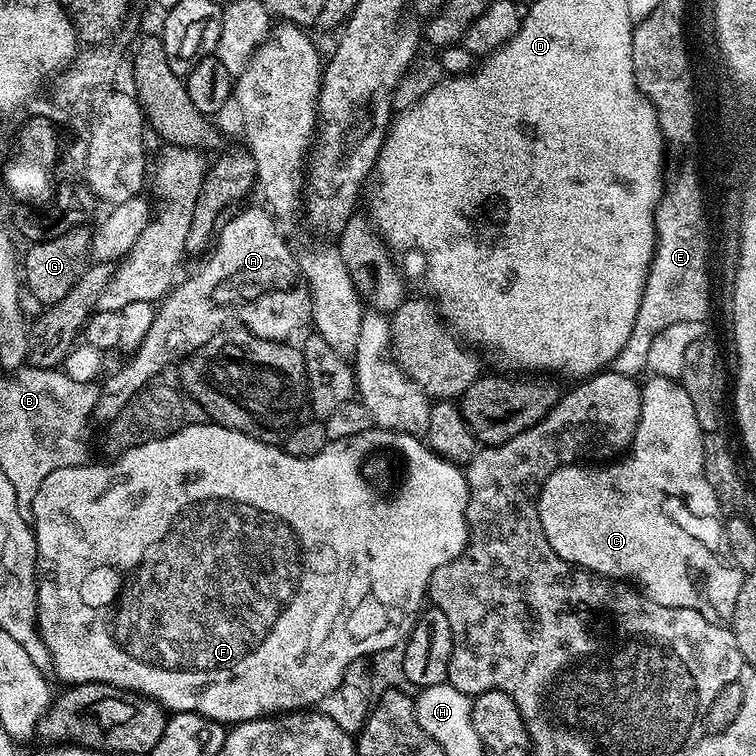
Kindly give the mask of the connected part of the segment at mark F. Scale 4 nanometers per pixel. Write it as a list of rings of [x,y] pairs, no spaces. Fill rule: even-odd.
[[[203,422],[204,424],[185,423],[174,434],[164,436],[160,440],[147,440],[145,444],[139,444],[133,448],[128,448],[118,457],[109,459],[108,464],[92,464],[85,462],[78,466],[66,466],[46,474],[46,478],[38,486],[38,494],[34,494],[30,511],[31,519],[34,521],[34,531],[36,534],[36,627],[40,629],[40,637],[45,646],[48,647],[48,659],[51,667],[56,667],[56,676],[60,680],[65,680],[65,685],[73,684],[109,684],[115,688],[123,688],[129,694],[139,694],[147,699],[155,700],[161,708],[169,713],[193,712],[202,714],[211,720],[217,720],[219,724],[231,726],[241,724],[247,720],[258,720],[262,716],[275,716],[285,712],[299,712],[311,709],[321,700],[327,701],[337,686],[342,682],[346,670],[353,667],[363,656],[367,658],[375,657],[382,650],[395,648],[401,643],[400,627],[404,623],[407,625],[421,611],[428,594],[428,583],[430,574],[438,570],[438,566],[446,566],[468,545],[468,519],[466,510],[468,509],[468,478],[465,469],[458,464],[451,464],[446,458],[438,455],[433,448],[420,436],[411,436],[405,432],[388,432],[384,428],[371,427],[362,430],[362,434],[354,434],[354,438],[338,438],[329,440],[328,445],[318,454],[313,456],[292,456],[285,452],[283,447],[275,444],[267,444],[258,438],[250,438],[250,434],[242,434],[238,430],[230,430],[226,426],[215,422]],[[393,444],[400,451],[400,456],[404,459],[404,477],[400,480],[400,485],[396,488],[393,496],[379,496],[377,490],[371,483],[368,483],[363,476],[362,466],[368,457],[379,453],[379,448],[388,448]]]

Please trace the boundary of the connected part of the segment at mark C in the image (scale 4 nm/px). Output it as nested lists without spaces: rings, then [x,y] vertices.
[[[649,375],[647,379],[648,381],[643,381],[640,389],[642,410],[640,411],[638,430],[632,439],[632,447],[627,455],[619,462],[609,464],[600,462],[592,467],[589,467],[587,463],[567,464],[554,470],[554,474],[550,474],[550,478],[546,478],[546,482],[541,486],[540,499],[536,501],[536,509],[538,518],[542,522],[542,530],[546,534],[546,542],[550,542],[552,549],[568,564],[575,564],[576,567],[585,568],[588,572],[595,572],[598,576],[607,576],[621,582],[640,580],[639,587],[644,595],[653,600],[655,604],[698,610],[698,614],[702,614],[702,618],[715,624],[731,621],[734,605],[738,602],[738,590],[742,586],[745,573],[741,572],[740,567],[728,555],[728,546],[724,543],[720,503],[710,482],[704,477],[704,433],[700,431],[698,418],[694,418],[694,402],[690,402],[690,394],[686,394],[684,385],[679,379],[654,375]]]

